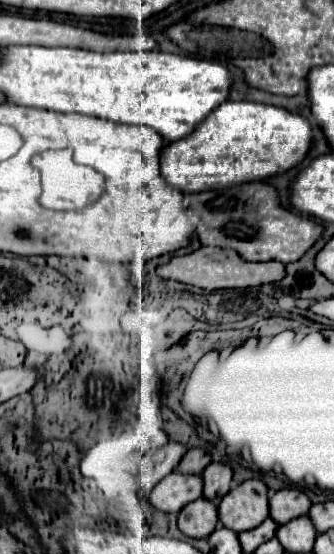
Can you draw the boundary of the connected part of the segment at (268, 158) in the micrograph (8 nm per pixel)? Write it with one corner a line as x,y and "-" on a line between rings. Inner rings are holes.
227,101
215,107
191,135
167,143
161,149
159,163
161,175
171,187
183,193
199,193
287,171
305,157
309,147
311,127
303,117
273,105

